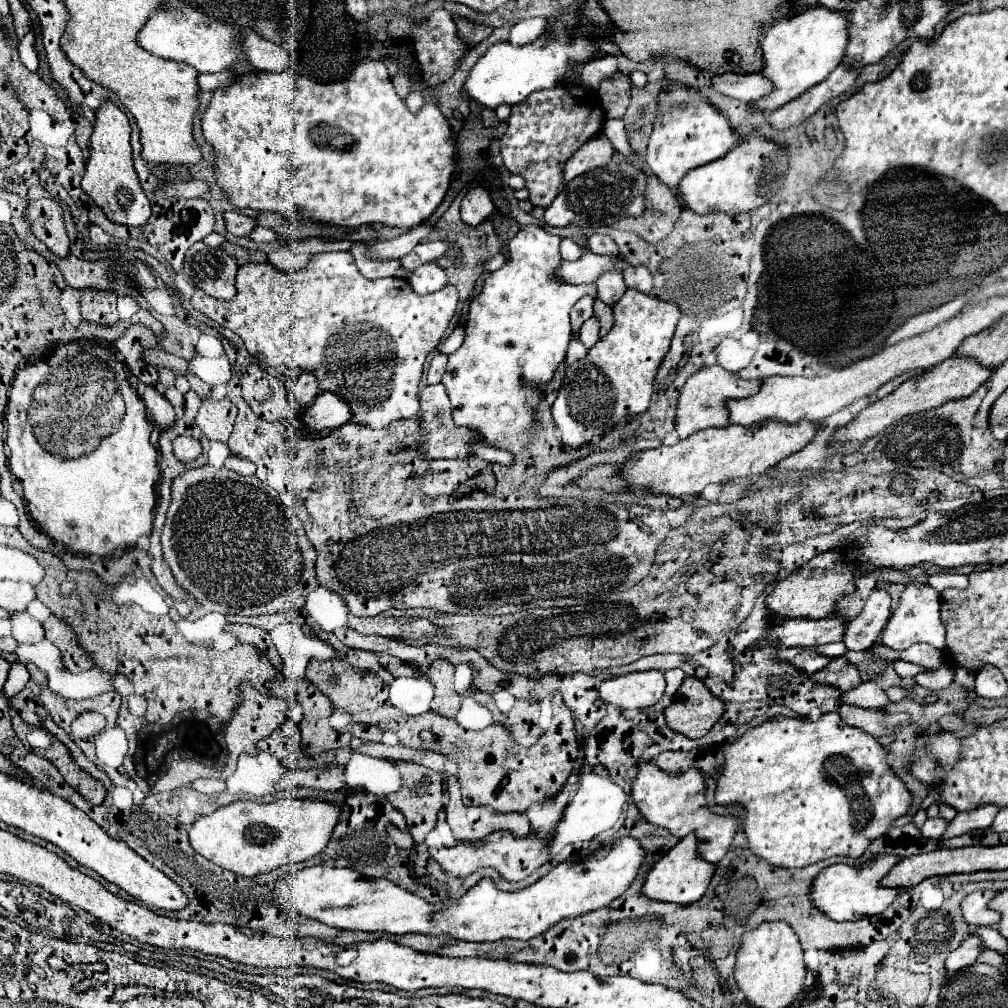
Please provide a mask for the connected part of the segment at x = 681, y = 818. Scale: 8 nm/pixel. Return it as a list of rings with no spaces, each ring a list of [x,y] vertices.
[[[644,762],[638,766],[638,776],[632,786],[632,802],[646,822],[666,828],[676,838],[684,838],[694,832],[698,838],[698,854],[706,862],[718,864],[730,848],[738,820],[734,816],[714,816],[706,806],[704,788],[704,776],[698,770],[686,770],[680,776],[670,776],[652,762]]]

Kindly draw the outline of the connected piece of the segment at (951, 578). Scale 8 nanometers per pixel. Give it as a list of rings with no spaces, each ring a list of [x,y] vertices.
[[[936,572],[928,576],[928,584],[934,586],[938,592],[944,592],[946,588],[966,588],[968,576],[952,574],[952,572]]]

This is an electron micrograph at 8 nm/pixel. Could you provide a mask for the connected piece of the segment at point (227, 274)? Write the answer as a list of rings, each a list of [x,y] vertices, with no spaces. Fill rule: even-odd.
[[[196,242],[186,250],[184,274],[204,290],[208,296],[218,300],[230,300],[236,294],[234,278],[238,264],[222,248],[210,248],[204,242]]]

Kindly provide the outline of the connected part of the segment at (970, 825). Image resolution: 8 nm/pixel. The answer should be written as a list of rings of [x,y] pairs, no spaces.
[[[978,806],[976,810],[958,812],[956,818],[948,824],[948,830],[944,830],[942,838],[954,838],[972,830],[984,830],[992,824],[996,812],[998,812],[996,806]]]

